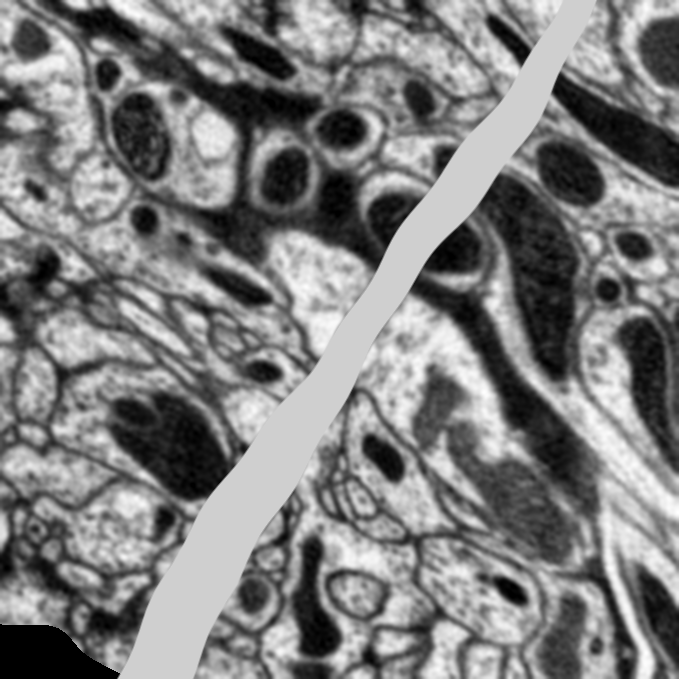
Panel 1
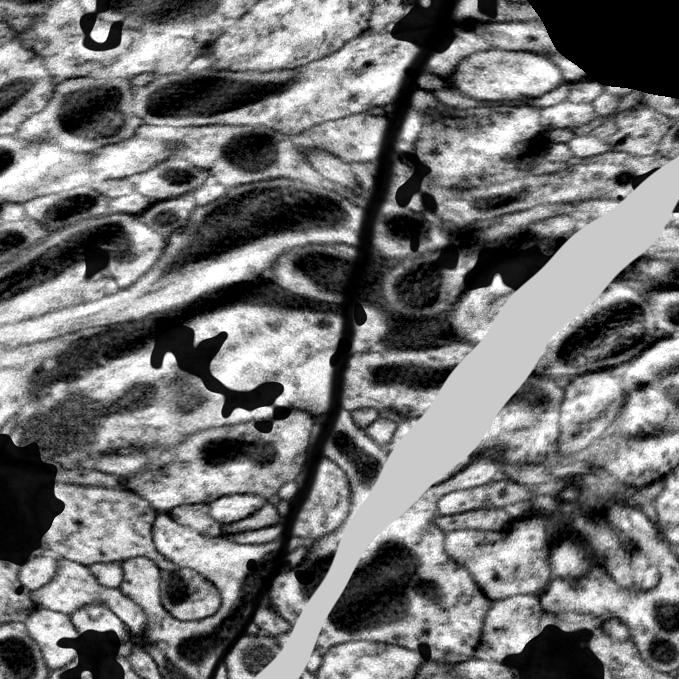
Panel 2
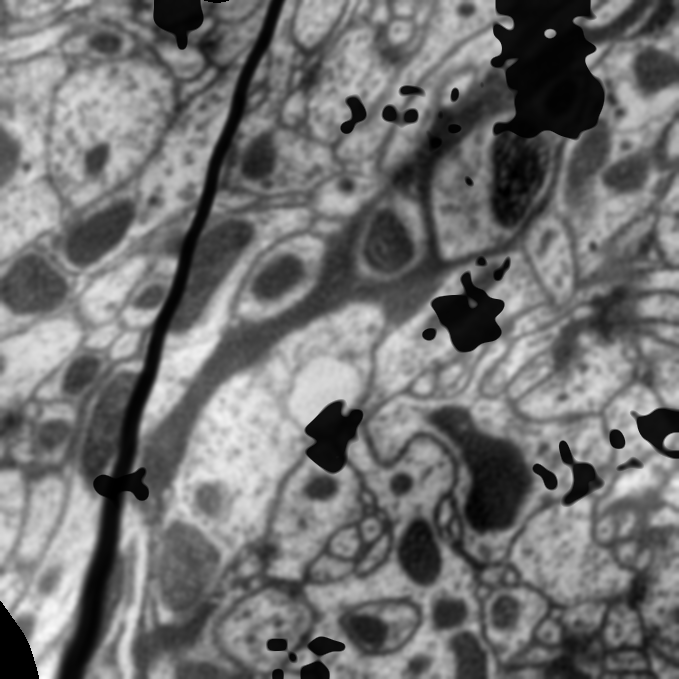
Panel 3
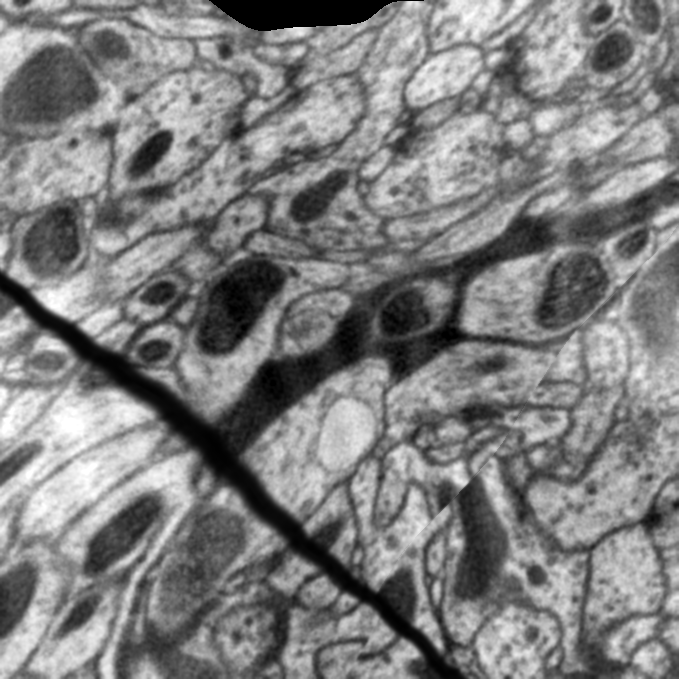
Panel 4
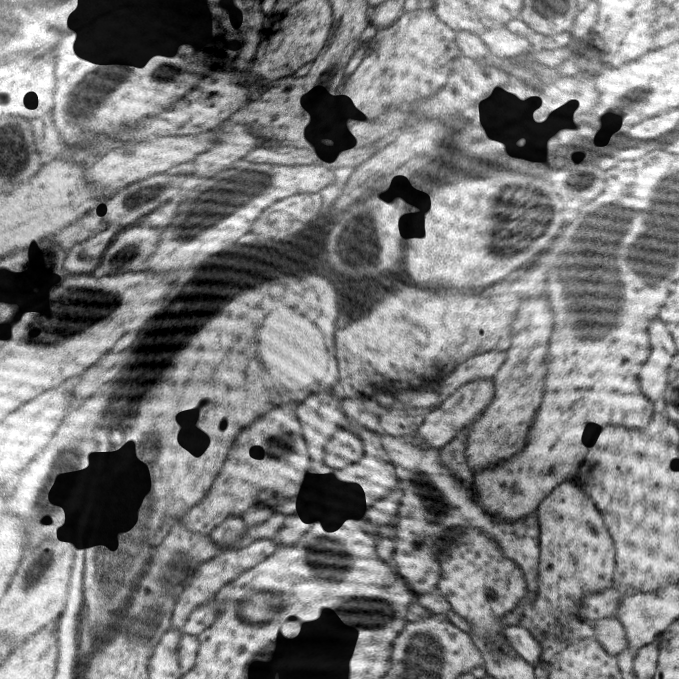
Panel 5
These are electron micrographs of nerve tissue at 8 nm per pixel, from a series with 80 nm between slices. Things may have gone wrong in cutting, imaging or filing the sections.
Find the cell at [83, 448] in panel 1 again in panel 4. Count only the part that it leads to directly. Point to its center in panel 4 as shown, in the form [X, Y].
[498, 548]

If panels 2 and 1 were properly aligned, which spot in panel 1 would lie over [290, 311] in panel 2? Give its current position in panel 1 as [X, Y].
[425, 310]

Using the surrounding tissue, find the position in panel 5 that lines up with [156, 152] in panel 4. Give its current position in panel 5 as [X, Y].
[119, 76]

